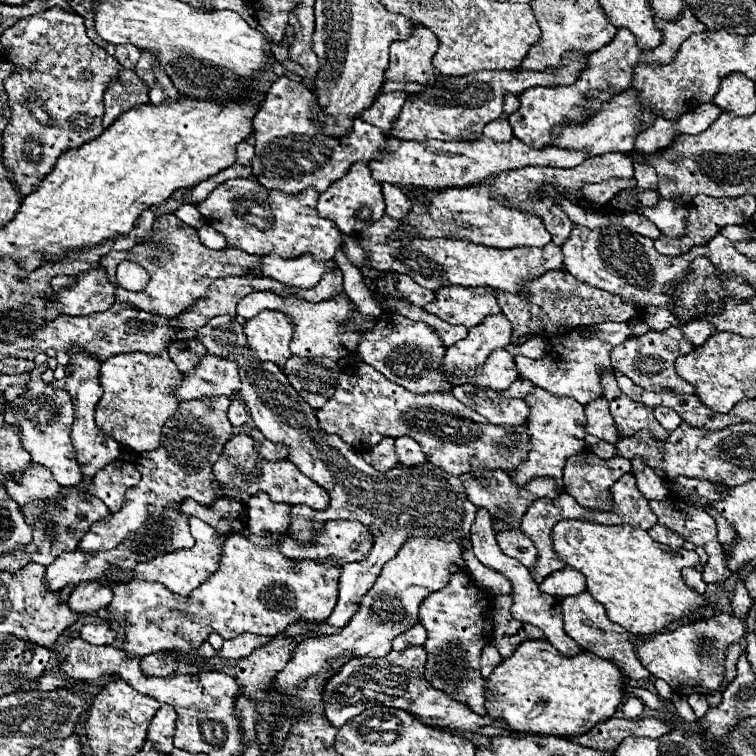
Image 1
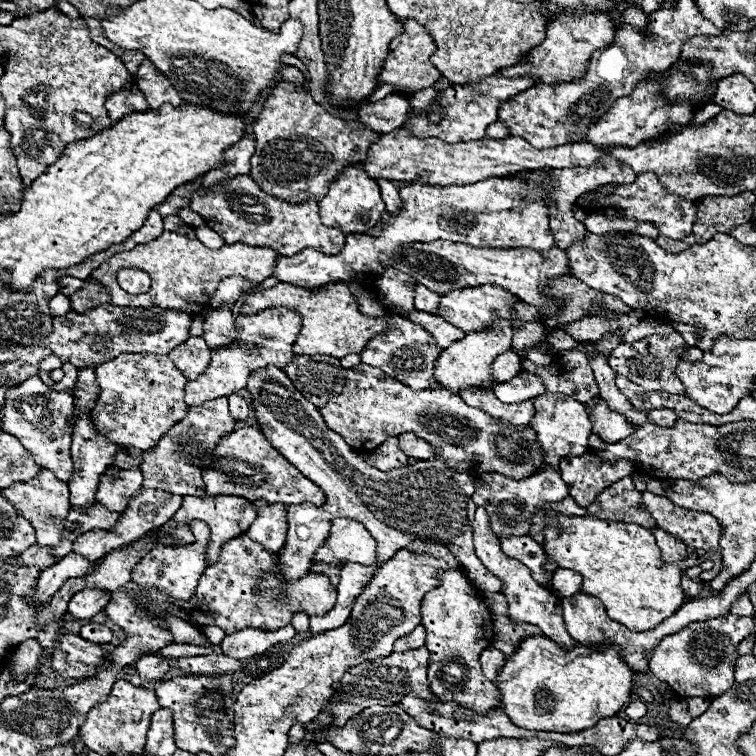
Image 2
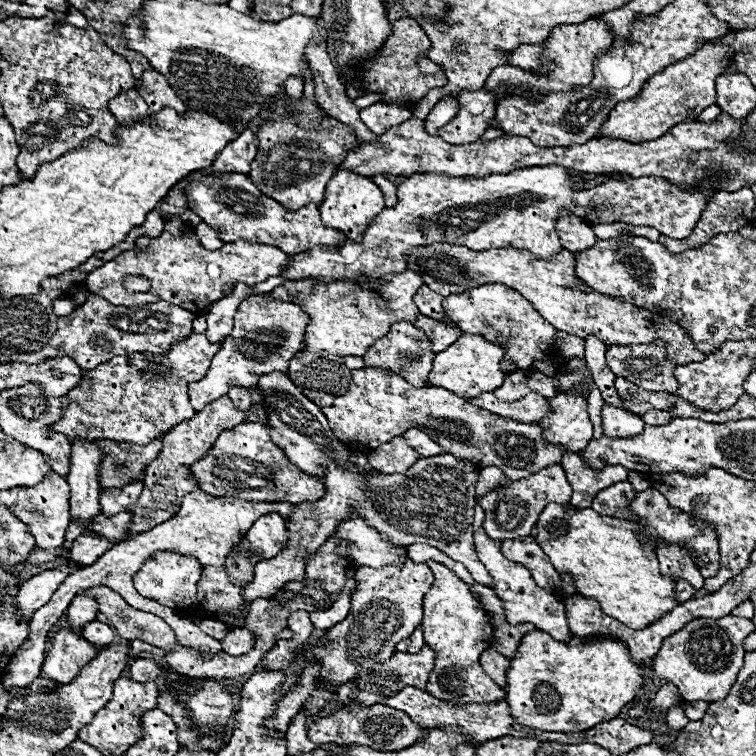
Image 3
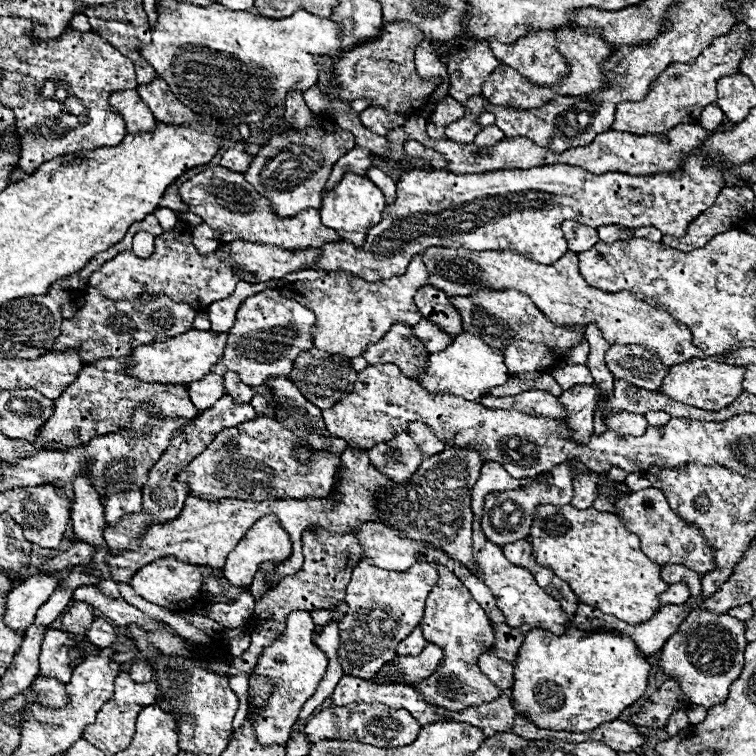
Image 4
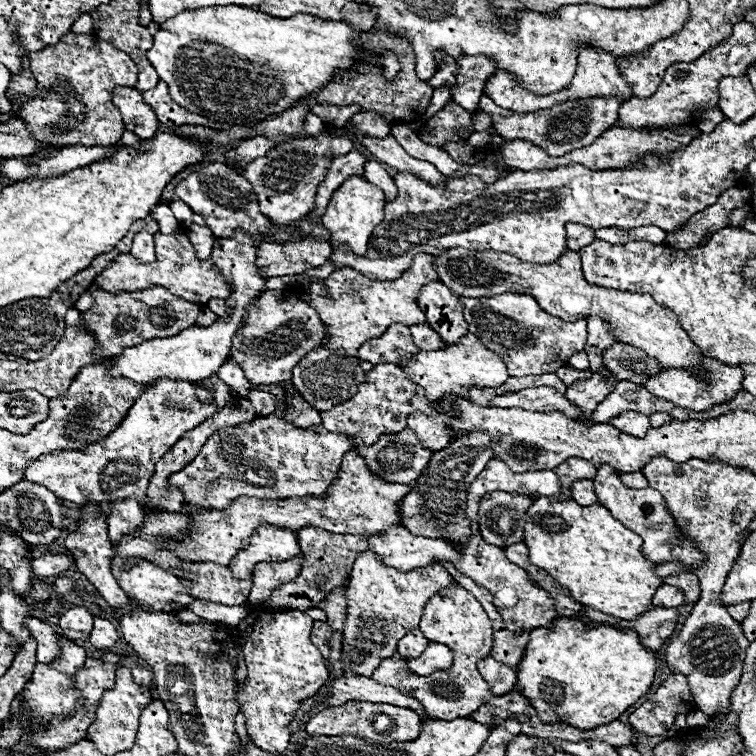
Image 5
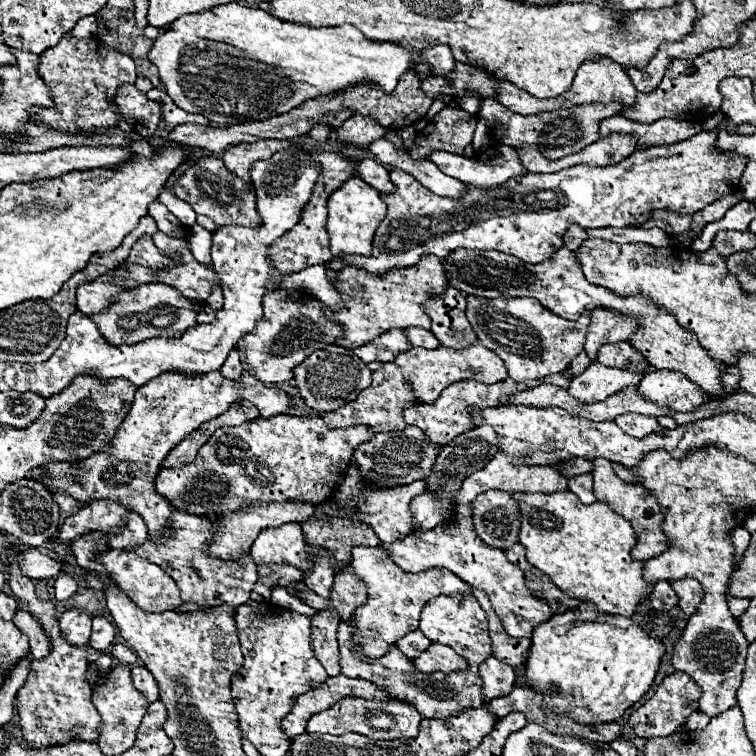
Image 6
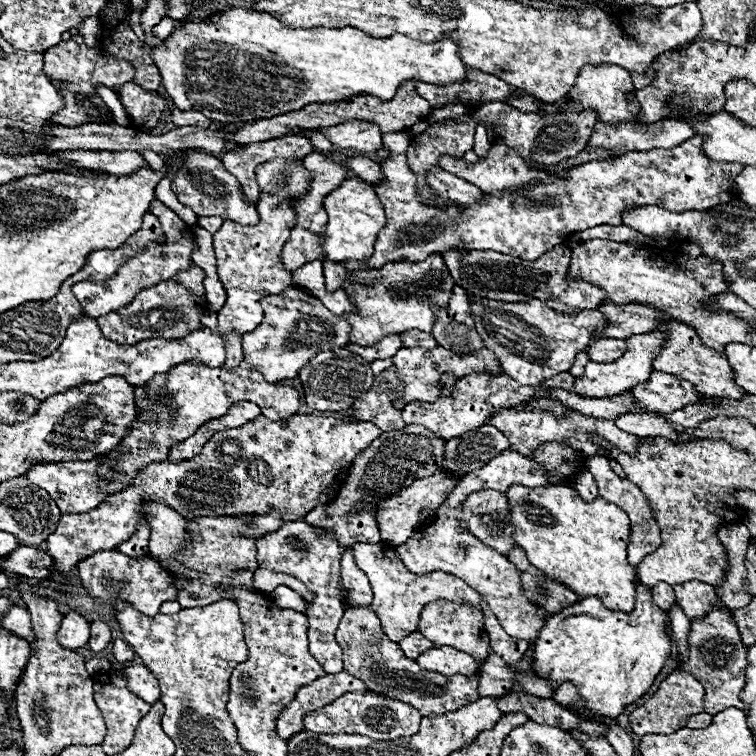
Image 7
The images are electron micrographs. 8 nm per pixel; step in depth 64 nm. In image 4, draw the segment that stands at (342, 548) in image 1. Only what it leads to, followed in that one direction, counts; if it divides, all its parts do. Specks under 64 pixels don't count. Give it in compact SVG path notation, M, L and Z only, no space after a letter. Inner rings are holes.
M362 524L356 532L364 546L362 558L368 558L378 568L406 570L418 562L418 552L430 548L428 542L408 540L398 530L384 524Z

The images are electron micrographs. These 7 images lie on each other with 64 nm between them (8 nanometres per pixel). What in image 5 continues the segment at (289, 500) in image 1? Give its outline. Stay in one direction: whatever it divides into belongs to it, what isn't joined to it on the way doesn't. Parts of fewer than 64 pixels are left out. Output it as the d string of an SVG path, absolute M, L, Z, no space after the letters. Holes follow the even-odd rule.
M258 416L252 422L214 432L186 468L168 476L168 484L182 490L186 512L190 508L222 510L242 496L262 500L326 496L342 456L352 448L352 436L328 432L322 424L298 428L278 416Z

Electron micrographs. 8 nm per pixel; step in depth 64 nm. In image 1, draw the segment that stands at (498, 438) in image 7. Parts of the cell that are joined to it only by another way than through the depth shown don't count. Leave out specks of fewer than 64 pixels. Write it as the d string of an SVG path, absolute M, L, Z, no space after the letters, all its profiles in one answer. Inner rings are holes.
M216 316L206 326L198 328L198 340L206 346L208 354L234 358L242 368L242 402L250 410L250 416L256 428L272 442L280 442L288 446L288 460L298 466L298 470L310 476L316 484L322 484L330 496L330 504L326 510L318 512L306 506L292 506L290 512L290 536L296 536L300 544L308 544L308 540L316 538L322 524L334 518L350 518L360 520L374 536L374 548L368 558L362 562L344 564L340 572L338 586L338 604L332 610L330 618L324 622L328 626L344 628L344 624L354 616L362 596L372 588L374 580L382 566L396 556L396 552L406 544L412 536L436 536L438 540L464 540L470 538L470 526L474 522L476 506L470 504L466 496L466 488L458 476L450 476L442 468L426 462L416 464L414 468L392 468L390 472L378 472L370 464L362 460L360 452L354 452L342 438L334 434L326 434L318 426L318 418L314 408L294 392L286 374L270 362L258 362L246 352L246 336L242 334L242 326L232 316ZM462 548L462 558L464 558L466 566L468 566L470 578L472 578L480 588L484 588L484 590L490 592L490 594L510 594L512 586L510 586L510 582L506 580L506 576L502 576L502 574L496 572L496 570L490 570L490 568L482 566L482 564L476 560L472 548Z

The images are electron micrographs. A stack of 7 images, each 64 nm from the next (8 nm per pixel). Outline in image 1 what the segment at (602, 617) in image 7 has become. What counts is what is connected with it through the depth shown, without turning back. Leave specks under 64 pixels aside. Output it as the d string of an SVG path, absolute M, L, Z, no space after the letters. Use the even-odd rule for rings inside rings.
M526 640L510 658L502 660L502 664L498 664L492 676L486 680L486 688L492 692L492 696L486 700L486 710L490 718L506 720L506 724L516 732L534 732L542 736L580 736L616 712L616 708L624 702L624 682L626 676L612 660L600 658L588 650L582 650L576 656L562 656L552 644L548 644L548 640Z

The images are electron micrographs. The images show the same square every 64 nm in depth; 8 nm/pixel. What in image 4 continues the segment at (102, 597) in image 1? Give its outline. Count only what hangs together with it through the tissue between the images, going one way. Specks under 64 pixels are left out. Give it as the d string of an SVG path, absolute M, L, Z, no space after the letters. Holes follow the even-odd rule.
M76 602L74 606L70 606L64 616L62 616L62 630L70 634L70 638L74 640L82 640L86 636L86 632L90 630L90 624L94 622L94 614L92 614L92 606L86 602Z

